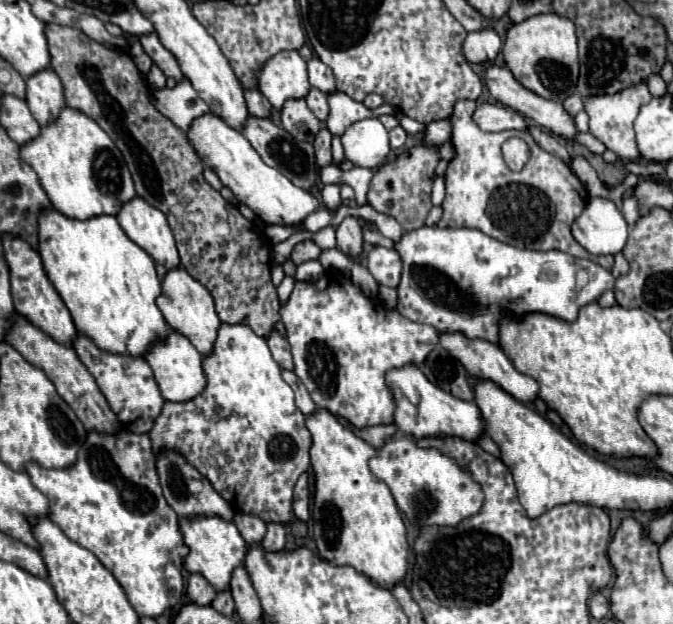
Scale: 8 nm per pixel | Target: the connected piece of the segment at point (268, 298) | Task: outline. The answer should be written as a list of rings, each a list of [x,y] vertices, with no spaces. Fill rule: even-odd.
[[[47,23],[45,35],[49,41],[51,69],[59,75],[65,89],[65,103],[71,109],[79,109],[93,121],[97,121],[101,129],[105,129],[105,133],[109,133],[109,137],[115,141],[115,145],[125,157],[129,171],[133,173],[131,177],[137,195],[165,213],[177,241],[181,265],[189,271],[193,279],[197,279],[201,285],[209,289],[219,319],[223,323],[245,323],[259,337],[267,337],[273,325],[279,321],[279,307],[281,307],[277,289],[269,277],[271,245],[265,239],[261,241],[261,237],[253,231],[253,223],[247,221],[235,205],[225,201],[221,193],[215,191],[203,179],[203,161],[191,147],[187,135],[171,121],[167,121],[167,117],[157,113],[155,105],[151,103],[149,83],[133,63],[133,57],[129,55],[127,59],[127,53],[101,45],[73,27]]]

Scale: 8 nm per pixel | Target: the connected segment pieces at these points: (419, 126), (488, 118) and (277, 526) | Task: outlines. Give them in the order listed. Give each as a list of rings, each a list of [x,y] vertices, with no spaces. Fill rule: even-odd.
[[[401,117],[401,127],[409,133],[409,135],[419,135],[419,133],[425,133],[425,123],[419,123],[419,121],[413,121],[411,117]]]
[[[481,103],[481,105],[477,105],[473,119],[483,131],[507,131],[507,129],[529,131],[527,119],[521,113],[517,113],[505,105]]]
[[[269,521],[267,523],[267,533],[263,537],[263,549],[267,551],[281,551],[285,547],[285,529],[281,523]]]

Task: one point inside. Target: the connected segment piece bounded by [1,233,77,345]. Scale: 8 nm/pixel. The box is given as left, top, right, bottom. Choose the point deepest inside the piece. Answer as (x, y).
(34, 297)

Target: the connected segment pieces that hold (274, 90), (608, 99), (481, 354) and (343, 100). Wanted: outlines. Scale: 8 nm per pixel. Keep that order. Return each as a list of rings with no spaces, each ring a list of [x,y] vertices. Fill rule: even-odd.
[[[281,51],[273,55],[257,71],[257,89],[281,109],[285,99],[305,97],[311,89],[307,81],[307,65],[299,51]]]
[[[641,81],[637,85],[629,85],[629,89],[621,89],[621,93],[613,95],[597,95],[597,97],[585,97],[585,113],[589,115],[589,127],[597,135],[597,139],[617,153],[621,159],[635,159],[639,155],[637,143],[635,143],[635,133],[633,133],[633,121],[637,119],[639,109],[651,101],[651,93],[647,89],[647,83]]]
[[[441,333],[439,343],[443,349],[447,349],[455,359],[459,359],[465,365],[469,377],[479,379],[479,381],[493,381],[521,403],[531,403],[537,397],[537,391],[539,391],[537,381],[529,375],[519,373],[513,367],[513,363],[509,361],[509,357],[501,351],[499,345],[493,345],[493,343],[483,341],[483,339],[469,339],[463,333]]]
[[[341,91],[327,93],[327,101],[329,101],[329,117],[325,119],[325,127],[335,135],[343,135],[343,131],[355,121],[367,117],[379,117],[379,113],[383,113],[379,109],[377,111],[367,109],[363,103],[353,101],[347,93]]]

